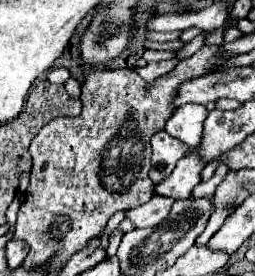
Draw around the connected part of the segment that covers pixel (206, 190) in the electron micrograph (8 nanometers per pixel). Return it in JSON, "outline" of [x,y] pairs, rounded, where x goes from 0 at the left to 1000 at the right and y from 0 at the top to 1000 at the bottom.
{"outline":[[[863,594],[847,616],[839,638],[808,659],[780,663],[749,699],[749,714],[761,721],[835,710],[855,670],[878,652],[890,627],[898,623],[894,605],[878,594]]]}

